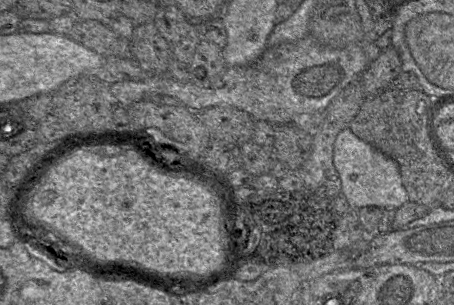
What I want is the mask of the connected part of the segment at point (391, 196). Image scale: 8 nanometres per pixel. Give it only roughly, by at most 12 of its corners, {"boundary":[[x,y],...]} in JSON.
{"boundary":[[349,127],[333,163],[351,209],[408,201],[398,163]]}

